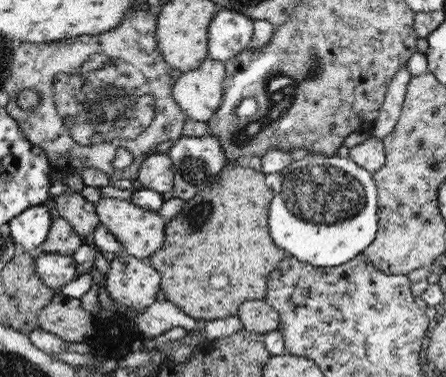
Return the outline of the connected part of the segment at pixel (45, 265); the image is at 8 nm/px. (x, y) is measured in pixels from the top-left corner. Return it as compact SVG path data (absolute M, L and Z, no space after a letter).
M43 251L35 261L36 275L53 290L69 284L82 271L73 256L66 254Z

